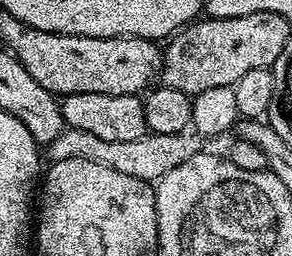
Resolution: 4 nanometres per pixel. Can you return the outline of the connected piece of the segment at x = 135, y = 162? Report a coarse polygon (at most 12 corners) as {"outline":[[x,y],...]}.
{"outline":[[67,126],[44,152],[157,182],[203,151],[190,130],[108,142]]}

